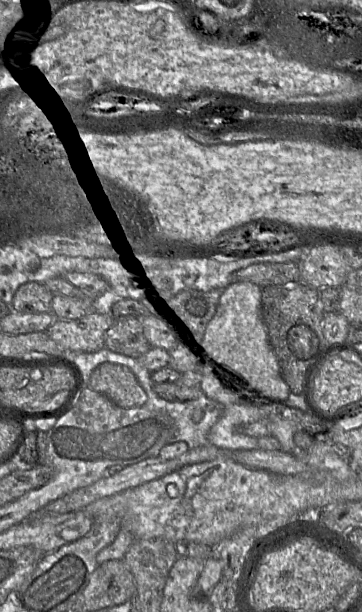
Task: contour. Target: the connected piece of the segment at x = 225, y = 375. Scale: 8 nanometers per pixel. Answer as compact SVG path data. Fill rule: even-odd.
M235 280L221 293L216 312L197 349L199 387L206 397L222 407L249 397L285 401L290 388L281 376L262 317L262 288L249 281Z

